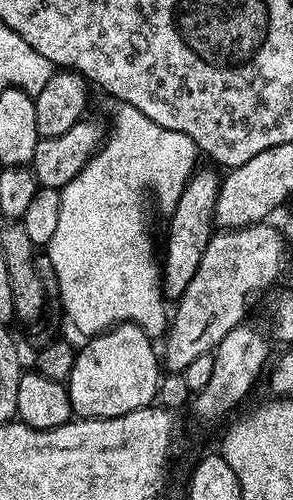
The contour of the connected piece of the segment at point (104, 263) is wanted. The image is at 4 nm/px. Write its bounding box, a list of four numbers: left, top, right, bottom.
[47,103,199,339]

